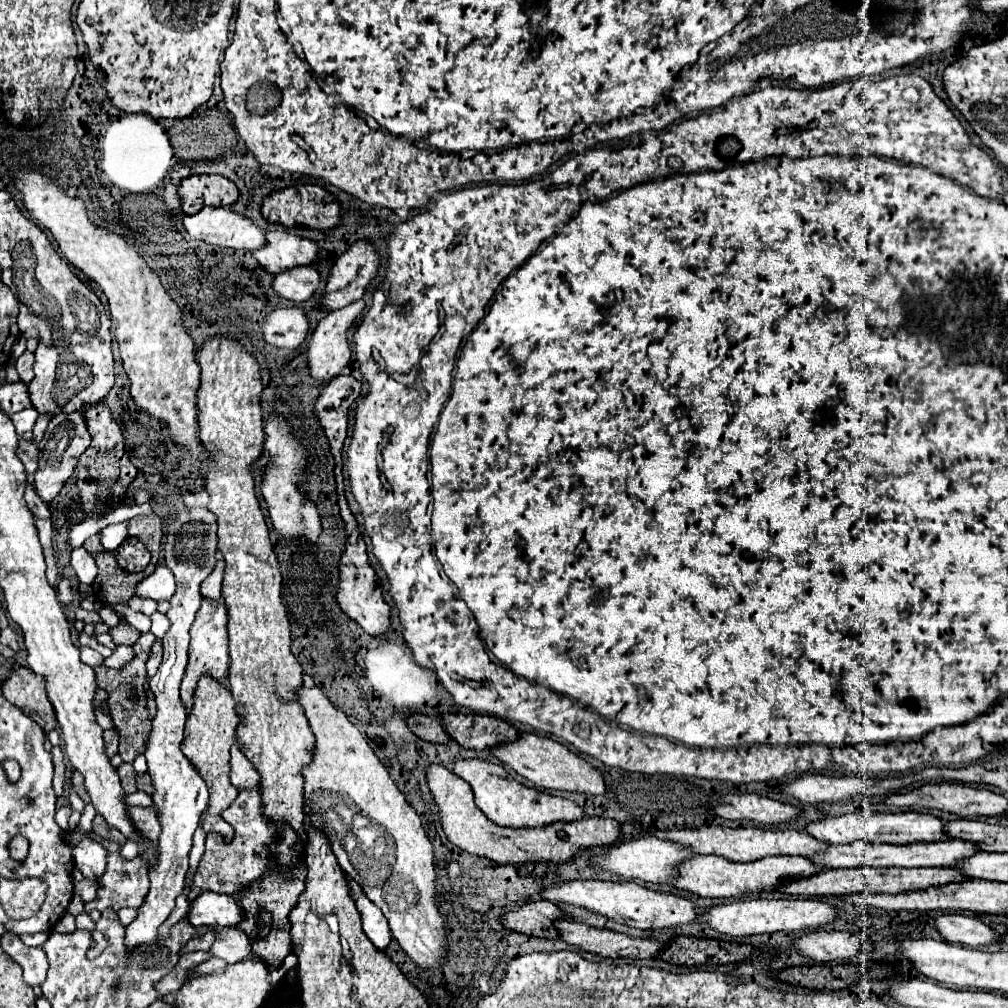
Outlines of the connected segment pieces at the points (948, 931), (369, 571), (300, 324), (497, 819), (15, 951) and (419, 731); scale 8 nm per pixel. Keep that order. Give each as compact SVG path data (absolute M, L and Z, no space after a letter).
M939 914L935 918L935 928L945 942L969 948L983 948L1001 940L1001 936L979 918L963 914Z
M359 537L357 544L347 543L339 560L337 604L341 612L355 620L367 634L379 636L389 628L389 606L383 602L381 588L375 584L375 570L369 566L367 547L362 537Z
M275 308L261 324L263 340L275 348L297 348L309 330L307 316L301 308Z
M459 760L453 764L451 768L453 774L457 774L459 778L463 778L475 796L475 804L477 808L495 824L499 826L509 826L509 828L535 828L535 826L545 826L557 820L579 820L579 816L583 814L583 810L565 798L517 784L513 780L511 774L507 774L507 770L499 764L491 764L487 760Z
M7 932L1 938L1 948L23 968L23 978L29 986L41 984L41 980L45 980L45 972L47 972L47 962L45 962L45 954L41 952L41 948L27 948L15 934Z
M411 714L407 718L407 726L409 730L419 736L421 740L427 740L427 742L435 742L435 744L447 744L449 742L449 736L447 732L443 730L441 722L435 720L435 718L429 718L425 714Z

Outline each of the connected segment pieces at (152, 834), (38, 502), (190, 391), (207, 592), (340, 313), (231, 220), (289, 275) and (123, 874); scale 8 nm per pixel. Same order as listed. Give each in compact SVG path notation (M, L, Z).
M127 808L127 816L133 822L133 826L141 832L141 836L145 840L153 840L157 842L157 836L161 834L161 826L157 824L157 814L153 812L153 808Z
M27 484L27 490L25 490L25 502L27 502L29 510L33 512L33 516L37 516L37 518L51 518L49 506L37 496L37 492L33 492L33 486L31 486L31 484Z
M17 172L15 174L15 186L23 194L23 202L29 210L29 214L43 224L55 238L59 252L75 264L81 272L87 274L89 280L97 282L101 290L105 292L109 306L111 306L111 322L115 326L115 338L119 344L123 368L131 380L131 396L135 398L135 404L143 408L149 416L161 420L163 424L169 426L171 436L177 444L187 448L195 458L205 460L205 450L203 444L197 440L197 406L195 406L195 394L199 388L199 364L195 362L195 348L193 340L187 334L183 326L183 318L177 304L169 300L169 294L165 294L159 278L155 276L153 270L145 264L145 260L117 234L107 232L105 228L97 228L89 222L85 204L81 198L69 198L63 188L55 186L49 182L47 176L41 172Z
M217 554L217 564L215 564L215 572L211 572L209 580L205 580L201 584L201 596L207 600L217 602L221 598L221 580L223 580L223 570L225 570L225 562L223 556Z
M357 300L357 302L353 302L341 310L329 312L325 318L319 320L319 324L315 326L315 330L311 334L309 348L307 348L307 368L309 368L311 378L315 378L319 382L329 382L349 364L351 350L349 350L347 334L349 334L349 328L355 324L355 318L361 314L363 308L365 308L365 300Z
M205 206L197 214L183 216L181 222L191 238L203 240L211 246L257 250L265 244L265 232L257 228L249 218L229 208Z
M297 266L273 278L275 294L291 302L309 300L315 294L317 286L319 286L319 272L313 266Z
M109 854L107 856L107 868L103 872L103 876L99 878L99 888L97 888L97 896L95 896L95 910L103 912L103 910L119 910L123 906L127 908L137 908L137 904L141 904L141 900L145 900L145 892L149 890L149 878L147 878L147 864L141 858L133 858L133 860L125 860L121 858L121 854Z

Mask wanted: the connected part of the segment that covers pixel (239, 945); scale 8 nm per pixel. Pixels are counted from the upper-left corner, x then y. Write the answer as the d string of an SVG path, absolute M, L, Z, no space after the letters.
M219 928L209 952L211 956L225 960L227 964L235 964L251 956L251 938L235 928Z

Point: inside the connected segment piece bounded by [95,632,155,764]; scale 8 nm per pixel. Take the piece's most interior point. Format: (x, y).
(131, 719)

